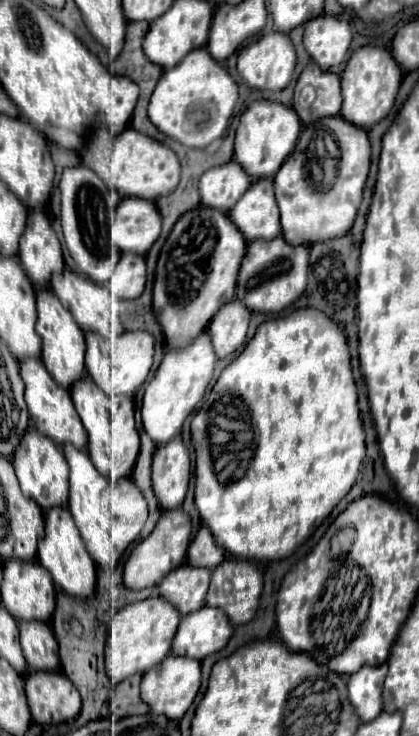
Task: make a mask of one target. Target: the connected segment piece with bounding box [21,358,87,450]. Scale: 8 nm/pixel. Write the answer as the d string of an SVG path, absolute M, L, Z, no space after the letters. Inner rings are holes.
M27 358L21 362L21 378L25 382L25 402L27 402L27 410L29 410L35 430L39 430L43 436L51 438L57 446L63 446L69 442L75 448L83 450L87 446L87 432L81 424L79 414L75 412L69 390L65 390L53 382L53 378L49 376L49 372L45 370L45 366L39 358Z

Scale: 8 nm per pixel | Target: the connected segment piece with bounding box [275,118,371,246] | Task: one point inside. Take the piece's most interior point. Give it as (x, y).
(307, 216)

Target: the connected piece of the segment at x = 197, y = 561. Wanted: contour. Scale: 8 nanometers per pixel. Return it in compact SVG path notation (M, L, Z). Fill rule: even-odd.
M201 526L195 540L189 546L187 562L197 568L215 570L215 566L219 566L219 562L223 562L223 560L225 560L225 550L215 544L207 526Z

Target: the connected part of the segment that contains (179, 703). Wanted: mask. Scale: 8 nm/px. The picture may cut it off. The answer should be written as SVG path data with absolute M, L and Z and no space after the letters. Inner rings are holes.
M169 654L155 670L149 670L141 680L141 700L151 708L153 716L165 716L167 720L181 720L193 704L201 686L201 664L187 656Z

